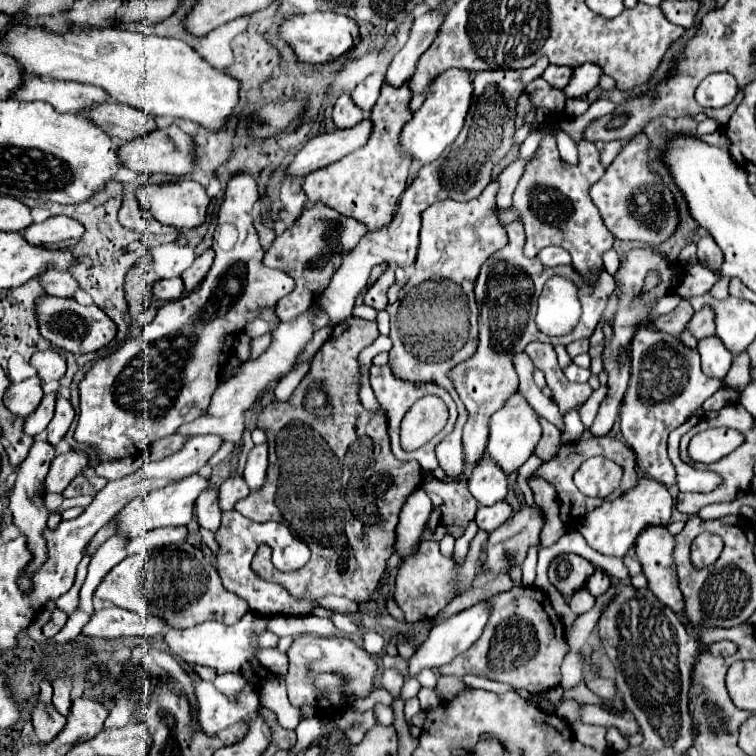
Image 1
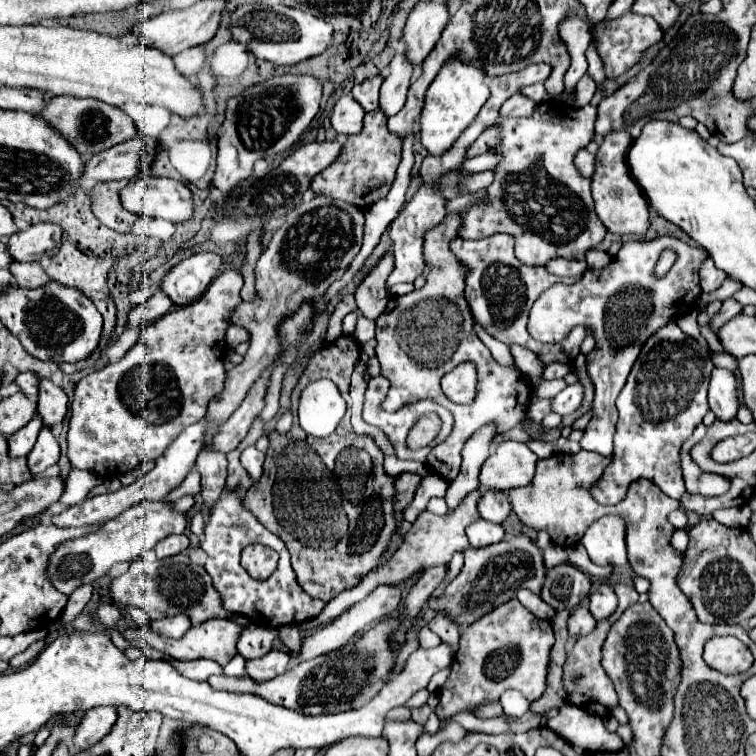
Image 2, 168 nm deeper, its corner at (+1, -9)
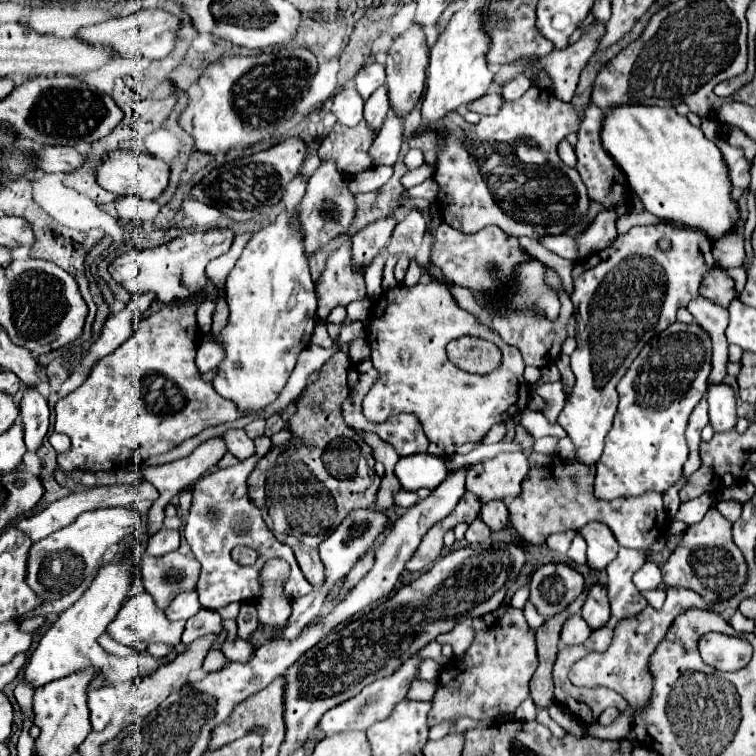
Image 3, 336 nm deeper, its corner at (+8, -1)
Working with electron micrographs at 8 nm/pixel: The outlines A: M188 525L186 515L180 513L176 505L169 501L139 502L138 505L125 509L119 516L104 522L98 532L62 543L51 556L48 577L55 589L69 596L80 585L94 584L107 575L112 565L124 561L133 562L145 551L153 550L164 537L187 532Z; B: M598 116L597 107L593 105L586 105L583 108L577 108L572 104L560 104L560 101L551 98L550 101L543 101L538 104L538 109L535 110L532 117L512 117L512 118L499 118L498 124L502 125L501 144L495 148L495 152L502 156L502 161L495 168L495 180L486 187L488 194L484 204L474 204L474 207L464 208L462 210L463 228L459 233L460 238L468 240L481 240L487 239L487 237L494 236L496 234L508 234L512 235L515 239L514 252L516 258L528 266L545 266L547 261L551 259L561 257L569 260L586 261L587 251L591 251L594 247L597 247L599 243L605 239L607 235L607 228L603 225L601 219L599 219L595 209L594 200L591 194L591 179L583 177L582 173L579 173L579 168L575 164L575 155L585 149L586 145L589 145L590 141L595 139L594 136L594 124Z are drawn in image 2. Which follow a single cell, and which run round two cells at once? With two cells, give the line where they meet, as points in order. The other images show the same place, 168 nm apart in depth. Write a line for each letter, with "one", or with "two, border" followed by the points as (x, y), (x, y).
A: one
B: one

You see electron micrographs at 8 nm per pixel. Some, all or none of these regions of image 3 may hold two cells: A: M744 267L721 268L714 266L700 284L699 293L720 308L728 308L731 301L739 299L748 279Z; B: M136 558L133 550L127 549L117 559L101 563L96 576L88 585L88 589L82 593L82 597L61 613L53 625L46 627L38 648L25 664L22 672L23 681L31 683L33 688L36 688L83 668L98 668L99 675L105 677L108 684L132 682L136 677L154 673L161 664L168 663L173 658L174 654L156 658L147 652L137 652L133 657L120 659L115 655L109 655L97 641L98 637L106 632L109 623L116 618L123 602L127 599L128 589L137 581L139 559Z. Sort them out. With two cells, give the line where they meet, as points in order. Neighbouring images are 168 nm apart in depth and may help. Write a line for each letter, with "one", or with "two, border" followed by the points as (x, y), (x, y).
A: two, border (724, 269), (733, 281), (733, 290), (737, 298)
B: one

